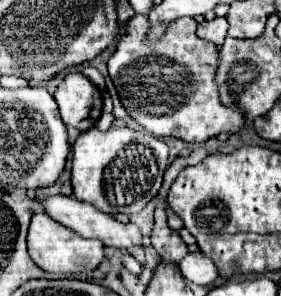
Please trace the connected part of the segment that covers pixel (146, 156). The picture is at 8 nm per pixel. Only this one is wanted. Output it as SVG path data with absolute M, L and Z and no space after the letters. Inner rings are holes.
M91 127L89 131L81 133L73 145L73 195L109 215L139 213L159 193L167 157L169 147L161 137L127 127L111 127L107 131Z

